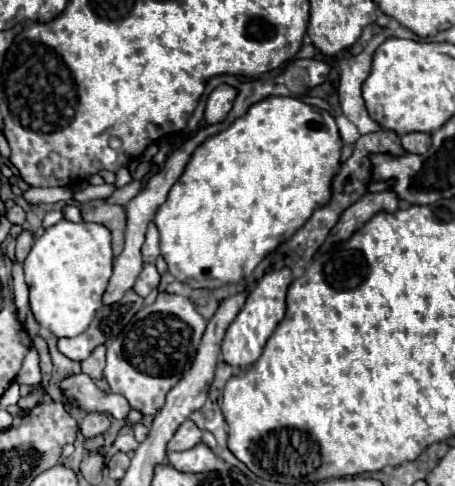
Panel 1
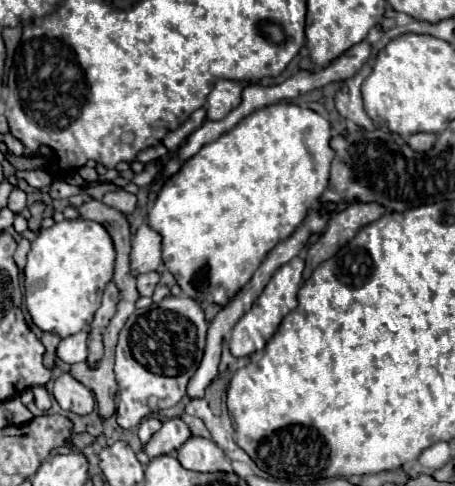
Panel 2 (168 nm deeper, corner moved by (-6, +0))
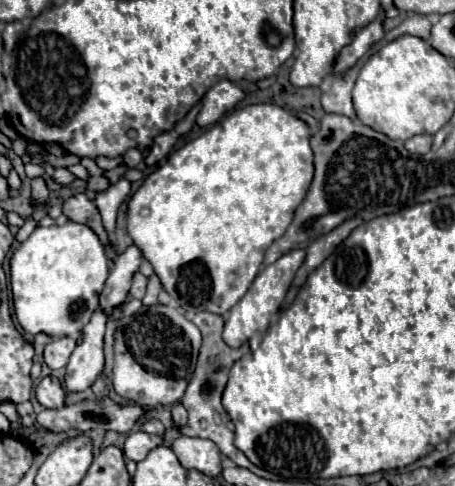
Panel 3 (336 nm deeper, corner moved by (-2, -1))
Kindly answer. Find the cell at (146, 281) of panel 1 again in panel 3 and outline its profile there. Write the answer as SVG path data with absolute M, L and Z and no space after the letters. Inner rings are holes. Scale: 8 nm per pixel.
M137 272L135 276L133 276L133 286L131 286L131 296L133 298L143 298L145 296L145 288L147 288L147 278L141 274L141 272Z

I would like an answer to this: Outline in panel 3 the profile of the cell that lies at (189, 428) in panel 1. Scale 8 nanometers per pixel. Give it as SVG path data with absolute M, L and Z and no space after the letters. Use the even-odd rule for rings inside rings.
M133 432L129 434L127 442L125 442L125 448L123 448L123 454L129 458L129 460L143 460L147 458L147 454L161 446L163 444L163 438L157 436L157 434L145 434L145 432Z

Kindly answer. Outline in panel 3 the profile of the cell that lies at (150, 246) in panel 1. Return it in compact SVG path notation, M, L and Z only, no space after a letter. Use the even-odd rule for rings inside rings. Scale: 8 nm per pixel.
M131 244L123 254L115 258L115 266L111 266L111 274L99 298L99 304L105 312L109 312L113 306L119 306L125 300L131 288L133 274L139 272L141 262L143 262L143 254L135 244Z

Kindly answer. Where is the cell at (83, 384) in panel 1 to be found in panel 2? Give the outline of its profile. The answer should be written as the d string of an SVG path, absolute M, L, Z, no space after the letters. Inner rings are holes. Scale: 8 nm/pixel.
M61 373L55 379L53 397L61 405L61 409L73 411L77 415L87 415L95 407L93 393L85 385L81 385L79 381L75 381L69 373Z

